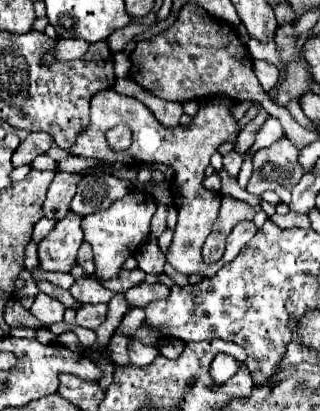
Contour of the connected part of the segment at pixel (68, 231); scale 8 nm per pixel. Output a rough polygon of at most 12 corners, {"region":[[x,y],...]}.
{"region":[[70,212],[38,244],[40,268],[70,272],[82,244]]}

